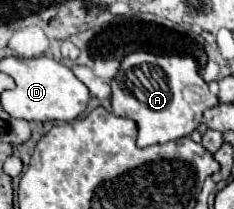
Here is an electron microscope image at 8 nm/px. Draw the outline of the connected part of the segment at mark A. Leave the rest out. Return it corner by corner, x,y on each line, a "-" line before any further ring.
134,51
124,57
118,73
110,81
112,113
130,117
138,125
138,147
176,141
190,135
202,121
202,113
218,105
218,97
210,93
198,75
196,61
190,57
160,57
146,51

